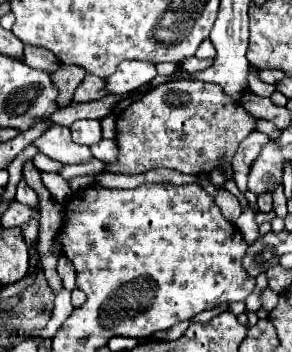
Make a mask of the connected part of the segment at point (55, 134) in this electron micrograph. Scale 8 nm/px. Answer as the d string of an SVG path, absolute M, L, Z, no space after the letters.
M50 124L46 132L38 136L32 144L38 148L38 152L62 164L80 164L92 158L90 148L74 144L70 138L70 128L60 124Z

